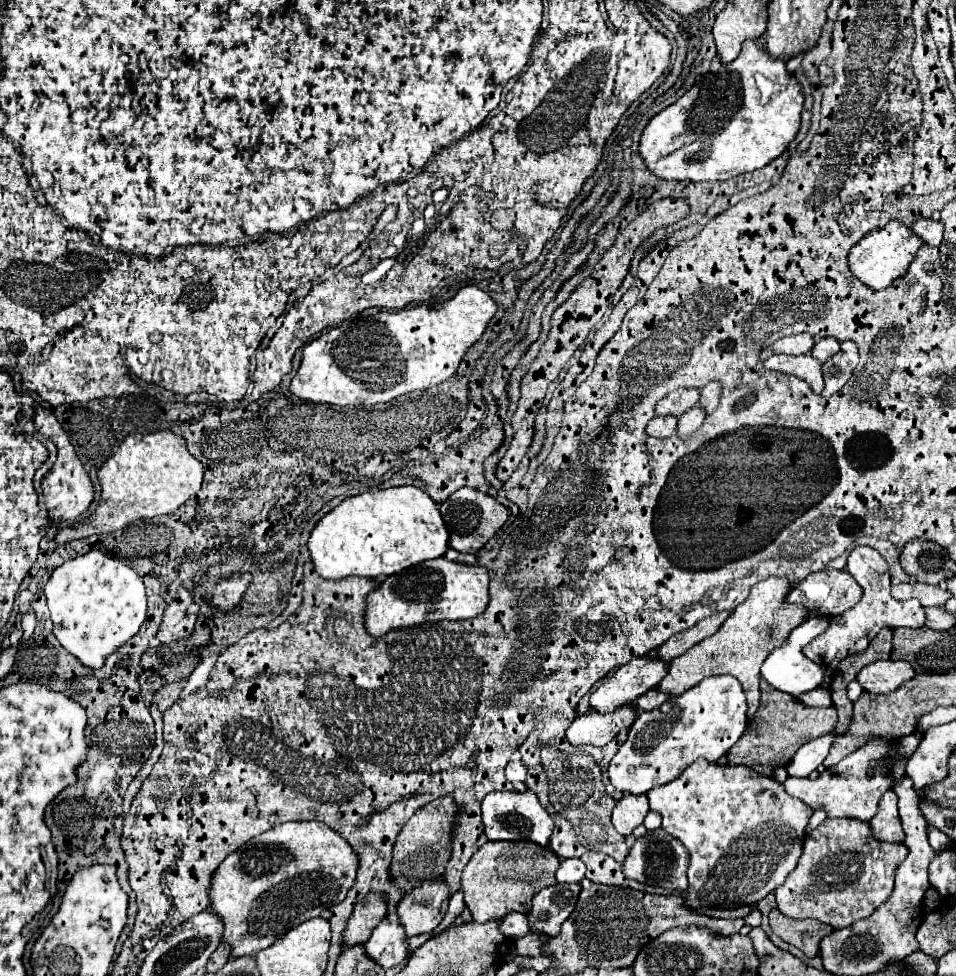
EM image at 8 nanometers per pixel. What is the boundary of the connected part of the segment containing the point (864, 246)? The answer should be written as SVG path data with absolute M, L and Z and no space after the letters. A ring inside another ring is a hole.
M892 220L892 222L888 222L888 226L868 232L856 246L852 246L852 250L848 254L848 266L852 266L850 268L852 274L856 278L860 278L868 288L884 290L892 280L906 274L910 262L914 260L914 256L922 244L924 242L920 240L920 236L916 236L908 226L904 226L898 220Z

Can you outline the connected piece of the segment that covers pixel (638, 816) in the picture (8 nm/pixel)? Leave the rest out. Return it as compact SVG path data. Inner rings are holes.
M626 794L624 798L618 800L616 808L612 810L612 824L622 836L630 836L632 830L642 824L646 814L648 814L648 796Z

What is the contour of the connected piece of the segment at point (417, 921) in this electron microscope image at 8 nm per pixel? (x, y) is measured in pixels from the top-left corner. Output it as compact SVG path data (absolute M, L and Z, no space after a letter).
M442 880L422 884L406 894L396 906L396 914L406 936L432 932L444 918L448 898L448 886Z

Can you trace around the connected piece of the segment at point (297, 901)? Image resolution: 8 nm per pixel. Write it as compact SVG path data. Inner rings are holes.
M286 822L274 826L228 854L210 878L208 908L224 922L222 942L230 946L230 956L252 956L272 946L300 922L322 916L322 912L326 912L332 904L344 900L348 888L356 880L356 864L358 856L350 844L322 822Z

